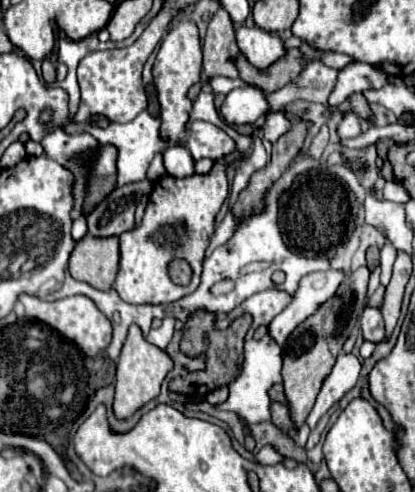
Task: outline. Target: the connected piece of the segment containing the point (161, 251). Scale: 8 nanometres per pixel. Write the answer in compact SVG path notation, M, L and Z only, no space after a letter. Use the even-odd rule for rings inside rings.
M231 153L219 159L209 175L193 175L185 179L163 177L155 183L153 193L149 197L149 205L145 207L141 227L135 227L119 237L121 239L121 263L119 263L119 273L117 273L113 287L123 301L137 303L137 305L143 305L143 303L169 305L197 289L205 249L215 231L215 215L219 213L229 193L227 177L225 177L225 163L237 157L239 153ZM175 257L189 261L193 269L193 277L189 285L175 285L169 279L167 263L173 261Z

